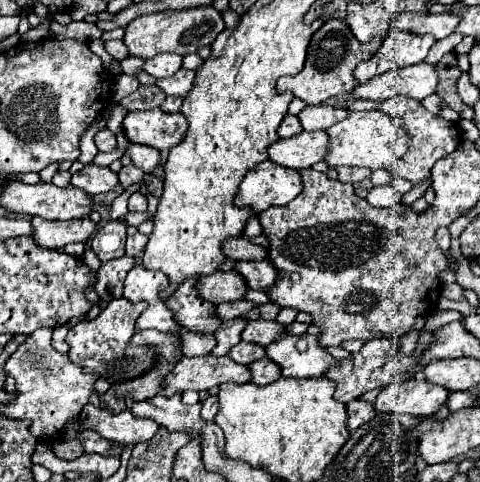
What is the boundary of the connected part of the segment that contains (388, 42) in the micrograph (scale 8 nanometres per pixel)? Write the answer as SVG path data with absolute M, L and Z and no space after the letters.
M394 32L384 38L382 46L378 48L378 54L374 54L368 62L360 62L354 70L354 76L358 82L366 82L378 74L384 74L392 68L404 68L404 66L414 66L424 62L428 50L436 38L430 36L414 36L406 32Z

